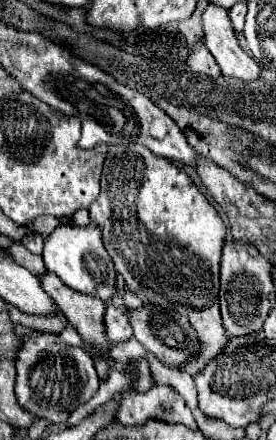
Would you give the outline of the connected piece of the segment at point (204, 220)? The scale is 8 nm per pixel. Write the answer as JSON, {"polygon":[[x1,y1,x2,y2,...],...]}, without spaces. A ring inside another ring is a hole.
{"polygon":[[111,145,107,149,103,175,101,175,101,193,89,207,91,221,99,225,103,233,105,249,109,251,115,269,123,275,125,285,139,297,145,297,149,303,175,309,189,317,191,327,197,331,199,341,203,341,203,353,187,365,179,365,179,371,195,377,209,361,213,361,223,347,229,343,227,331,223,329,219,313,219,261,225,237,225,225,215,211,215,207,205,199,189,175,177,167,171,159,153,155,143,145]]}

